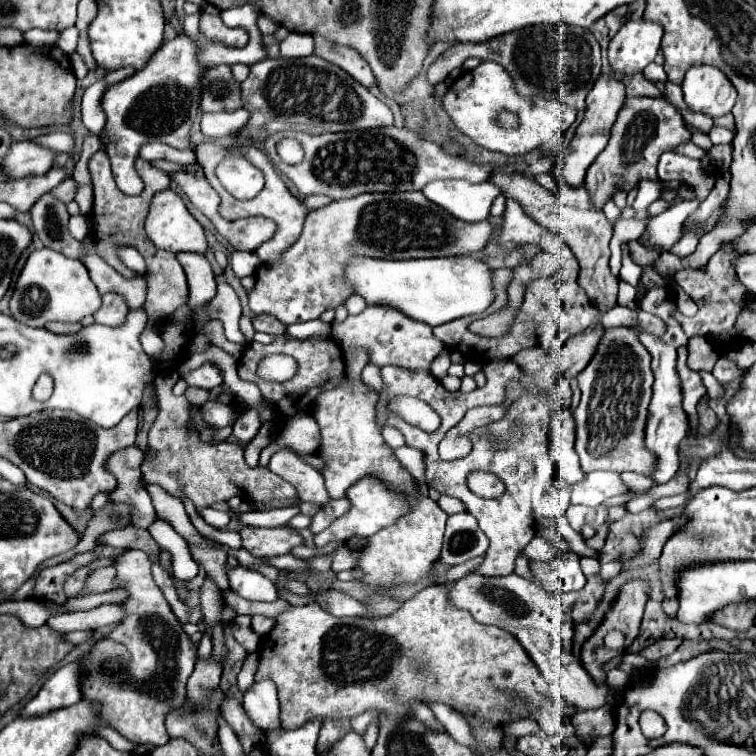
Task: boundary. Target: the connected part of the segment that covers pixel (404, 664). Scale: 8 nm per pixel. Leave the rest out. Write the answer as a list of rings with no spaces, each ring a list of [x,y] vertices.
[[[428,585],[410,599],[394,617],[364,619],[364,617],[334,617],[318,603],[290,607],[278,617],[278,625],[262,639],[258,649],[260,665],[256,681],[272,679],[278,687],[282,705],[282,727],[298,729],[312,719],[356,717],[376,709],[374,723],[380,715],[410,717],[412,709],[404,699],[436,701],[452,709],[472,711],[492,725],[504,725],[516,719],[534,719],[542,729],[548,729],[550,691],[530,655],[508,631],[478,623],[470,611],[456,609],[448,601],[448,589]]]

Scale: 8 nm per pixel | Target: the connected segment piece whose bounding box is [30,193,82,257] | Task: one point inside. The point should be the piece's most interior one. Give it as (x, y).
(49, 215)

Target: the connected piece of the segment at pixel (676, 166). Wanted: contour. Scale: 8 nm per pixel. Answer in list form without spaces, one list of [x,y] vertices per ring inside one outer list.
[[[672,151],[664,153],[660,157],[658,163],[658,173],[668,173],[664,179],[682,179],[686,183],[690,183],[694,187],[696,199],[704,201],[708,197],[708,193],[714,189],[716,179],[714,175],[710,175],[700,161],[684,157],[684,155],[676,155]]]

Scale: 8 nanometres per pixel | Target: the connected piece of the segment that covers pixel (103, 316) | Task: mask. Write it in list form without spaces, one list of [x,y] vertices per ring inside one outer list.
[[[106,293],[102,297],[102,309],[98,309],[98,313],[94,313],[94,319],[96,323],[100,325],[122,325],[122,321],[126,319],[126,313],[128,313],[128,305],[124,301],[122,295],[118,293]]]

